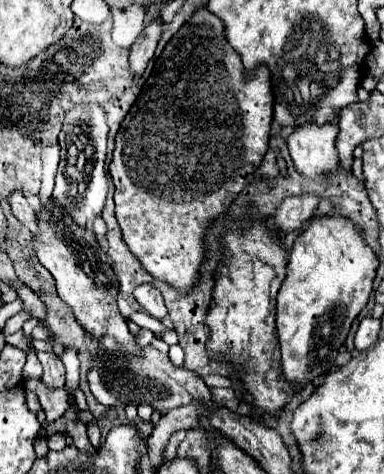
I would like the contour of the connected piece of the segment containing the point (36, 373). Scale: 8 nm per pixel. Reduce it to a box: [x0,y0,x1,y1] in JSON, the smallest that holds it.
[24,347,42,379]

